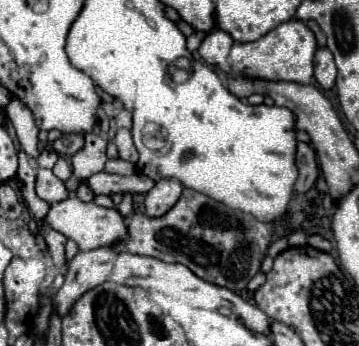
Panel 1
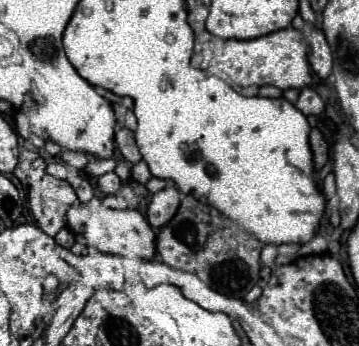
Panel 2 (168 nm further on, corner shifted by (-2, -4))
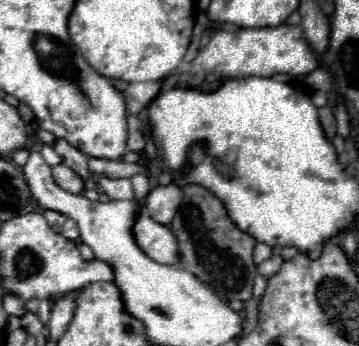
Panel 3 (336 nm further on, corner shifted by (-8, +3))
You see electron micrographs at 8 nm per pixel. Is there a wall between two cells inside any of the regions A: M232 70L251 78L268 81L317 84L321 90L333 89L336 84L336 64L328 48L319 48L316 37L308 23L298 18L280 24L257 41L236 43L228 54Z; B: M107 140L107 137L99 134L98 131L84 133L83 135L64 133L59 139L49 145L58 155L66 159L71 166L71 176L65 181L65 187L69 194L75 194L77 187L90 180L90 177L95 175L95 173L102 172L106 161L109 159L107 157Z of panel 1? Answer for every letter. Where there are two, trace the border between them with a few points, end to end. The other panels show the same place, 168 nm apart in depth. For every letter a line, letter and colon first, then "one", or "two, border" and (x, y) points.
A: two, border (318, 47), (313, 58), (314, 82)
B: two, border (83, 135), (83, 145), (66, 159)

